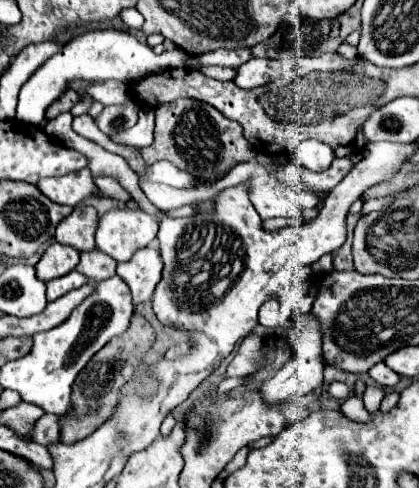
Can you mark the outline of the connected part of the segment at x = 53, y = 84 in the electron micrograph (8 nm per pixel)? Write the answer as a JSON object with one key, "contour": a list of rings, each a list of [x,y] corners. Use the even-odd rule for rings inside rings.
{"contour":[[[104,28],[104,30],[88,30],[80,36],[74,36],[64,44],[64,48],[46,60],[20,88],[20,100],[16,110],[16,120],[38,126],[44,120],[46,108],[64,94],[70,80],[86,80],[86,82],[102,82],[102,80],[120,80],[120,82],[136,82],[152,72],[162,72],[166,68],[184,66],[186,54],[182,50],[172,50],[164,54],[154,54],[150,46],[138,42],[132,32]]]}

